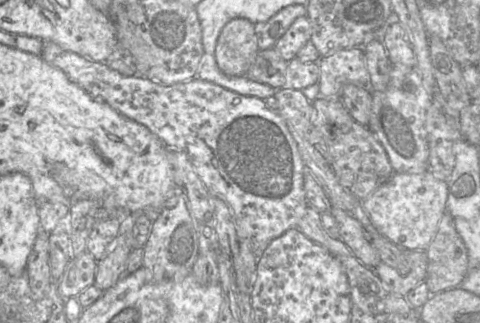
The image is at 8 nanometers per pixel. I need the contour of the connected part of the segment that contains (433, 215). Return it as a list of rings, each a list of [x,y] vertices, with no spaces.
[[[429,169],[423,172],[397,173],[362,200],[363,208],[376,230],[402,249],[426,250],[434,237],[440,219],[446,211],[449,189],[445,180],[437,178]]]

